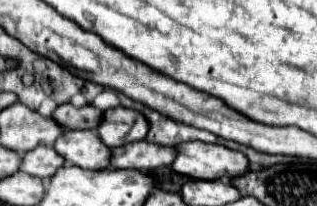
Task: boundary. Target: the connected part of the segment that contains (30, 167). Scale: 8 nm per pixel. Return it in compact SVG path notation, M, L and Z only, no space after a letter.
M38 146L24 154L24 162L20 170L38 176L42 180L50 180L52 174L56 174L56 170L64 164L66 160L52 146Z

